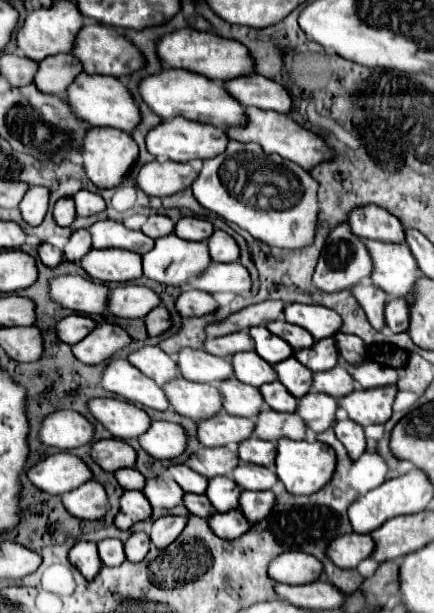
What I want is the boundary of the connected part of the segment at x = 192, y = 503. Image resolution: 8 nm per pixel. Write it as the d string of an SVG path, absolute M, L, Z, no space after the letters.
M186 493L184 495L184 505L188 507L188 511L192 515L198 515L198 517L204 517L208 519L208 515L212 515L214 507L208 503L206 495L192 495L192 493Z

